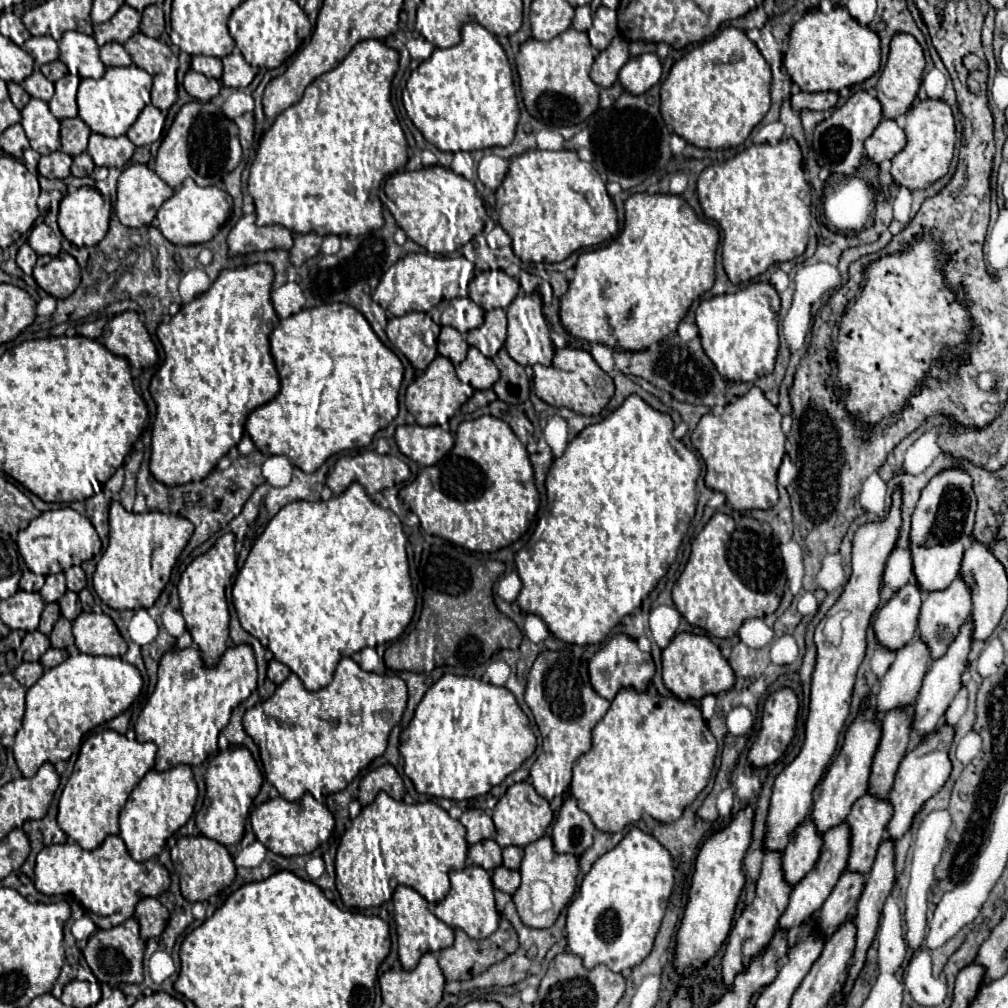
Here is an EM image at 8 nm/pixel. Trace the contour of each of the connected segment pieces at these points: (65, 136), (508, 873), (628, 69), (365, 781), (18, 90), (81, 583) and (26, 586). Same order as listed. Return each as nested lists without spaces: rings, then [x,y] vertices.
[[[80,118],[62,120],[60,142],[62,142],[62,150],[66,154],[70,154],[70,156],[82,154],[88,146],[88,136],[90,136],[90,128]]]
[[[498,866],[492,870],[492,882],[494,882],[494,888],[498,888],[506,894],[514,894],[520,886],[520,874],[518,874],[518,870]]]
[[[640,54],[630,58],[620,70],[620,84],[632,94],[644,94],[662,76],[662,64],[656,54]]]
[[[384,764],[376,770],[370,770],[362,780],[360,780],[360,794],[358,794],[358,802],[362,806],[370,804],[378,792],[386,792],[388,796],[402,800],[404,796],[404,784],[400,774],[396,772],[394,766]]]
[[[10,82],[8,84],[8,92],[10,92],[10,98],[12,98],[12,102],[14,102],[14,106],[18,110],[22,110],[28,104],[28,100],[30,100],[28,92],[20,84],[16,84],[16,82]]]
[[[72,566],[70,570],[64,572],[66,577],[66,586],[72,592],[80,592],[86,586],[86,574],[80,566]]]
[[[25,571],[24,576],[20,579],[19,588],[21,590],[26,590],[26,592],[39,592],[44,583],[44,576],[36,575],[31,571]]]

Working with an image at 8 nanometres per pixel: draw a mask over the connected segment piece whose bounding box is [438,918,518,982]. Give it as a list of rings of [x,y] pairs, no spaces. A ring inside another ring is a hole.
[[[502,918],[500,924],[498,924],[498,930],[492,936],[484,938],[484,940],[472,940],[464,930],[458,928],[454,944],[440,950],[438,962],[440,962],[440,968],[442,968],[444,976],[446,976],[446,980],[458,980],[458,982],[462,982],[462,980],[470,980],[474,976],[478,976],[480,972],[488,970],[492,964],[502,962],[516,948],[518,948],[518,936],[516,936],[512,924],[506,918]]]

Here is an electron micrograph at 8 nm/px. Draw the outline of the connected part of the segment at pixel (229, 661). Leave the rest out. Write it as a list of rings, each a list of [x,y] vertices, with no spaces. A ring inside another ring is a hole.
[[[238,644],[238,646],[230,646],[218,660],[216,666],[208,668],[202,662],[200,650],[190,646],[190,648],[172,648],[172,652],[168,652],[168,656],[164,656],[164,660],[160,660],[160,668],[158,668],[158,684],[152,692],[152,696],[148,698],[146,706],[142,708],[138,720],[136,720],[136,740],[138,742],[154,742],[158,746],[158,754],[156,754],[156,770],[164,772],[170,770],[178,764],[188,764],[188,766],[196,766],[202,764],[204,760],[208,760],[212,754],[218,752],[218,734],[222,728],[226,728],[226,724],[230,722],[230,714],[232,710],[250,696],[250,692],[256,688],[256,660],[254,660],[254,650],[250,644]]]

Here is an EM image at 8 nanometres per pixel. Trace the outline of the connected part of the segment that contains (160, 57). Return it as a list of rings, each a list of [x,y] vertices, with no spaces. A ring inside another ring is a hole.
[[[142,32],[134,34],[124,44],[124,48],[136,66],[144,68],[148,74],[154,76],[154,86],[150,92],[152,104],[166,112],[178,98],[178,54],[174,54],[168,44],[156,38],[148,38]]]

